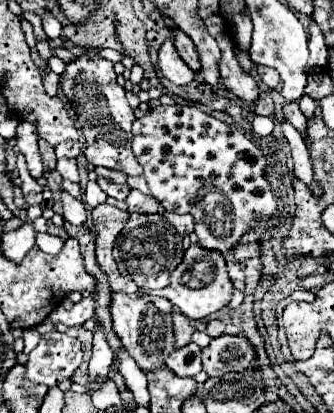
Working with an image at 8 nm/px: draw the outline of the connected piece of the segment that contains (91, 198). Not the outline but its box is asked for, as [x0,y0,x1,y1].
[85,181,107,209]

